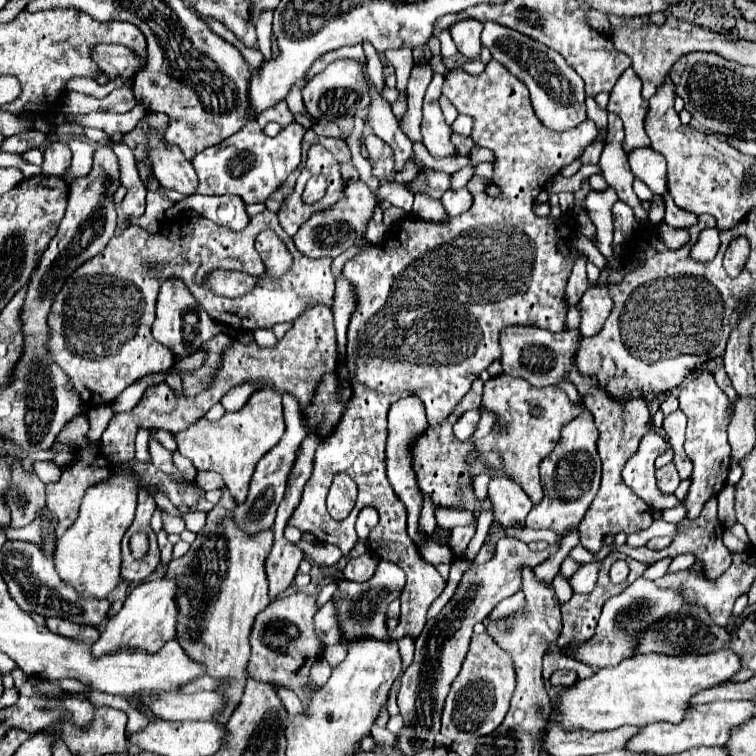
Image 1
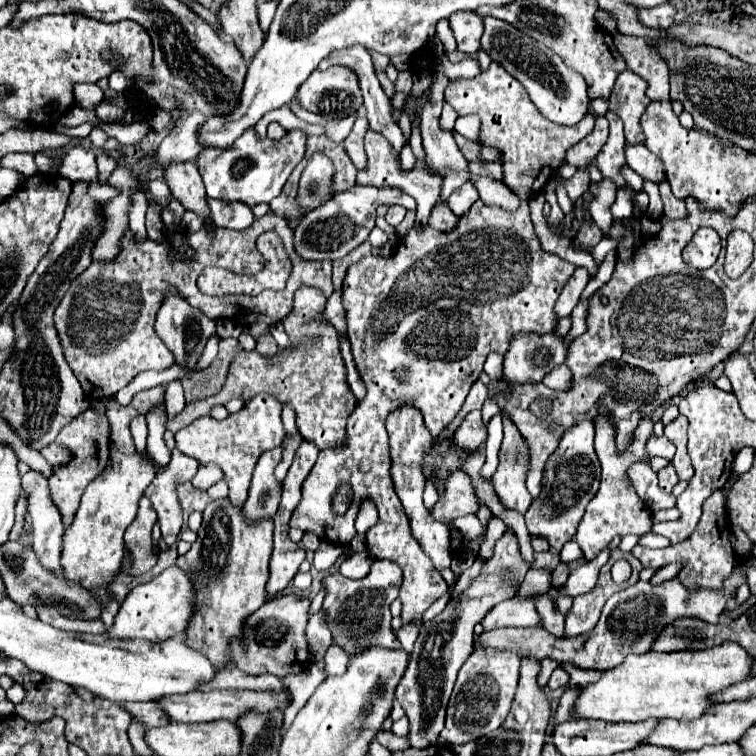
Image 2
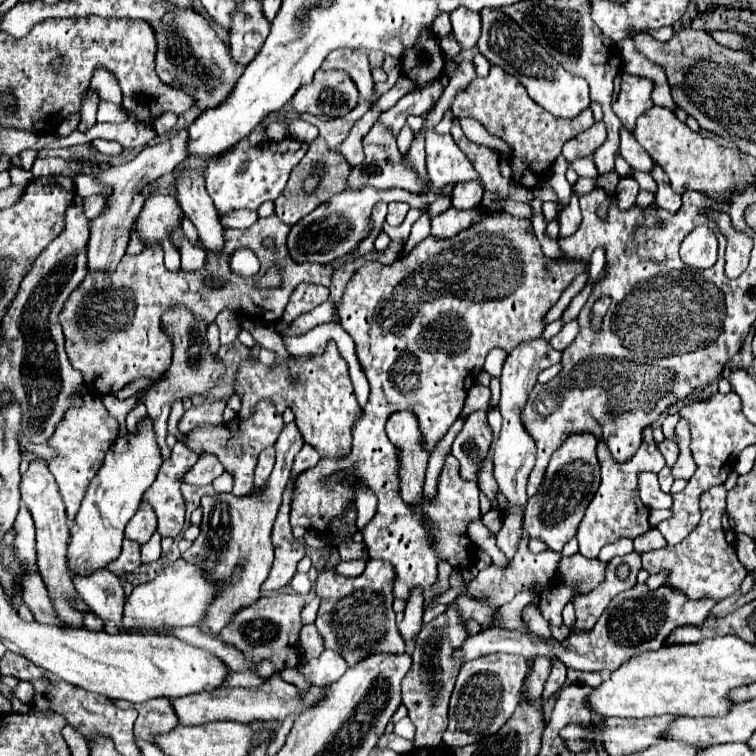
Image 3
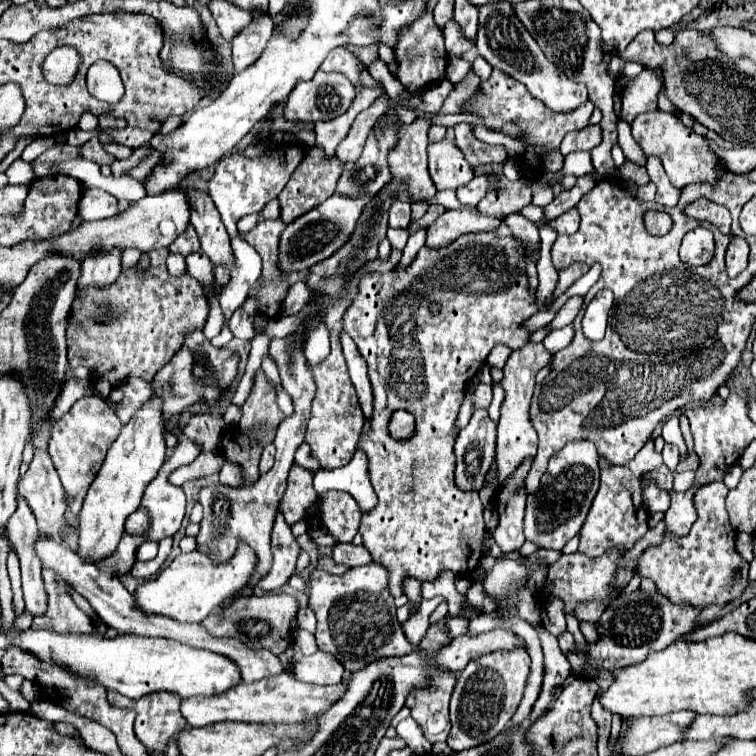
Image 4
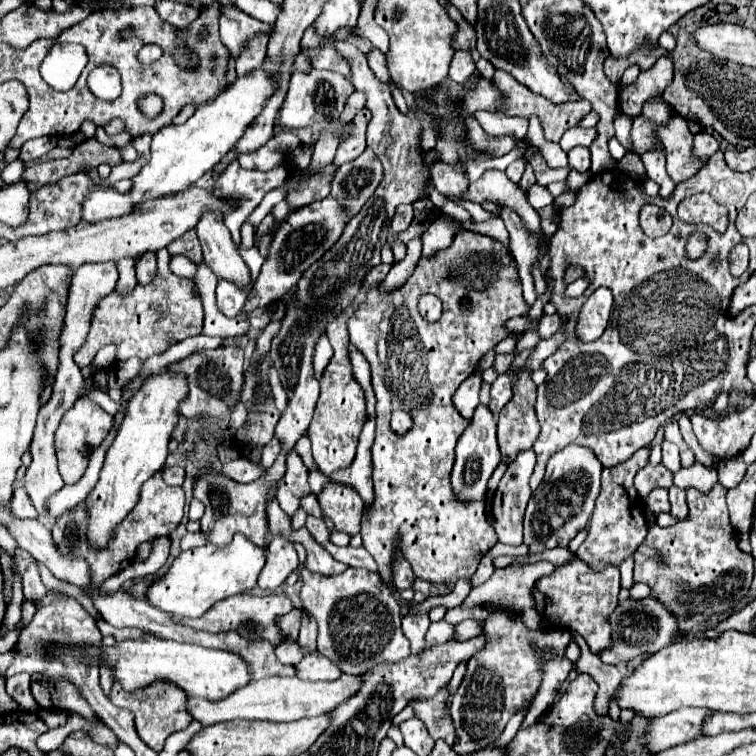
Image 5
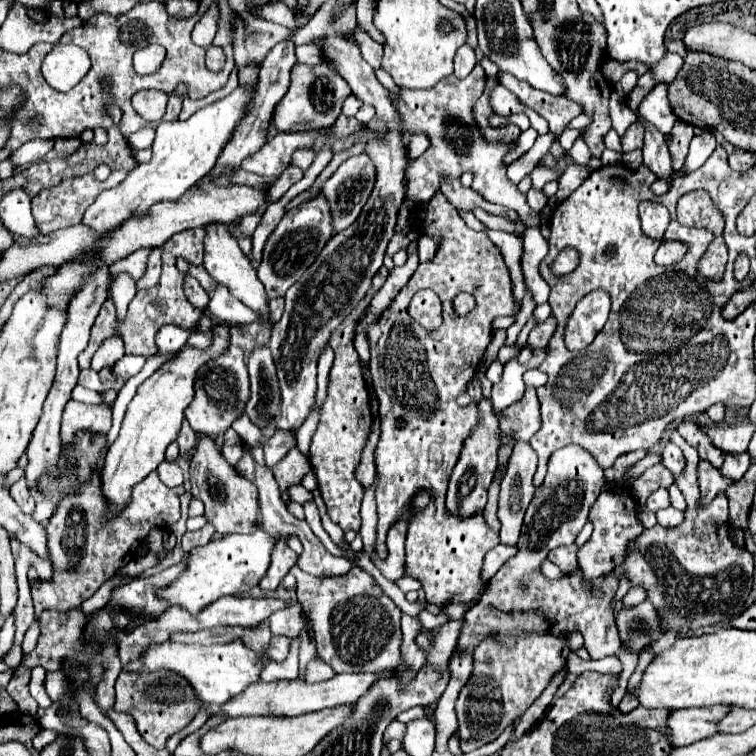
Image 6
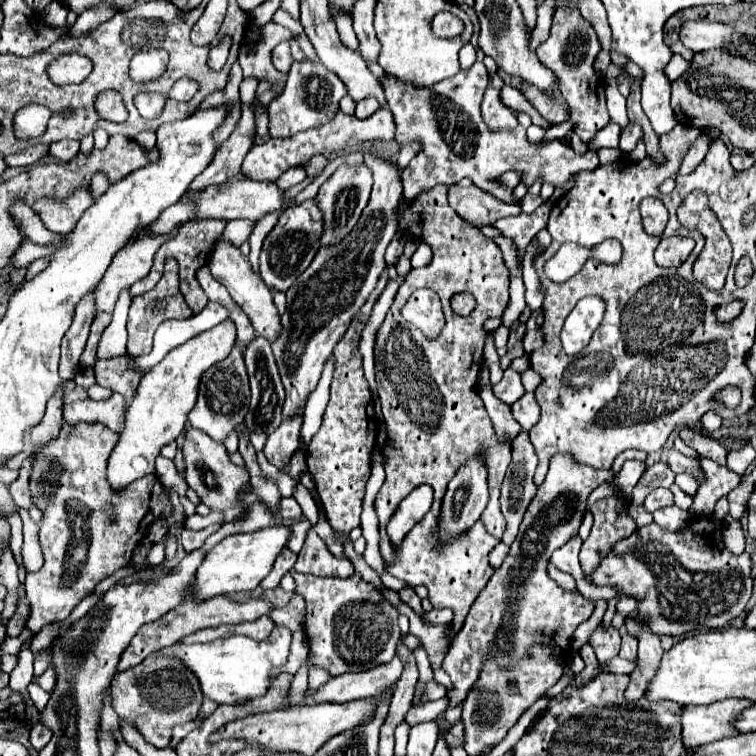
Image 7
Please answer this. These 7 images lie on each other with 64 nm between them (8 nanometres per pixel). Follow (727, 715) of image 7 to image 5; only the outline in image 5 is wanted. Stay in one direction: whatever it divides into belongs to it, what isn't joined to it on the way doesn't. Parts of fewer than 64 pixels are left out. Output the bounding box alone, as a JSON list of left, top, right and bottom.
[644,710,710,754]

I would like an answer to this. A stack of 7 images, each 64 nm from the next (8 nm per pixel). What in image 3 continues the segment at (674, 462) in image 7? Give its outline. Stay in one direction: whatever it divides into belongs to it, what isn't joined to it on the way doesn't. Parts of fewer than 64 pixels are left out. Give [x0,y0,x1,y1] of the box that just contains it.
[656,438,679,466]

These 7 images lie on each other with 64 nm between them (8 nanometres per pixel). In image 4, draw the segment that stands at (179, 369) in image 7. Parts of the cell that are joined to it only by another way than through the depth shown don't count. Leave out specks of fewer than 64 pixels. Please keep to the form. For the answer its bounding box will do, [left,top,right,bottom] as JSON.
[76,396,166,564]

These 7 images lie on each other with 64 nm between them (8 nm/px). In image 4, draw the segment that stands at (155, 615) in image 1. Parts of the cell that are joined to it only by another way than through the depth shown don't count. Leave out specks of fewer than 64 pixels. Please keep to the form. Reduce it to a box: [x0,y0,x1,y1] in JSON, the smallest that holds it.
[134,546,256,624]

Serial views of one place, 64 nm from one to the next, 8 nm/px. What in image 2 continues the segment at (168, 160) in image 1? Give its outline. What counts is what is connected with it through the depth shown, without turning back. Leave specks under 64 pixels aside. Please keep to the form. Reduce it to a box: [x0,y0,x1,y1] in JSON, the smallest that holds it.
[164,162,210,222]

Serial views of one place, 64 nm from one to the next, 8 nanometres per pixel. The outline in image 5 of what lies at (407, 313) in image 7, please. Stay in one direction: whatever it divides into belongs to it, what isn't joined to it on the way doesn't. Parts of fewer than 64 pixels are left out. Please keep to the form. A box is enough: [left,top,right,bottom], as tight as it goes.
[417,294,442,322]

